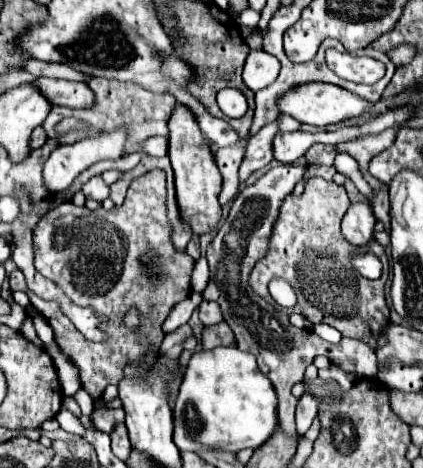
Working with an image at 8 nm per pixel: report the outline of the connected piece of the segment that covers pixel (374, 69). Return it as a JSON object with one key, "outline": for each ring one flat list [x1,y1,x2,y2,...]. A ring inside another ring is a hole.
{"outline":[[327,49,325,59,327,59,329,69,347,81,375,83,385,75,385,65,371,57]]}

